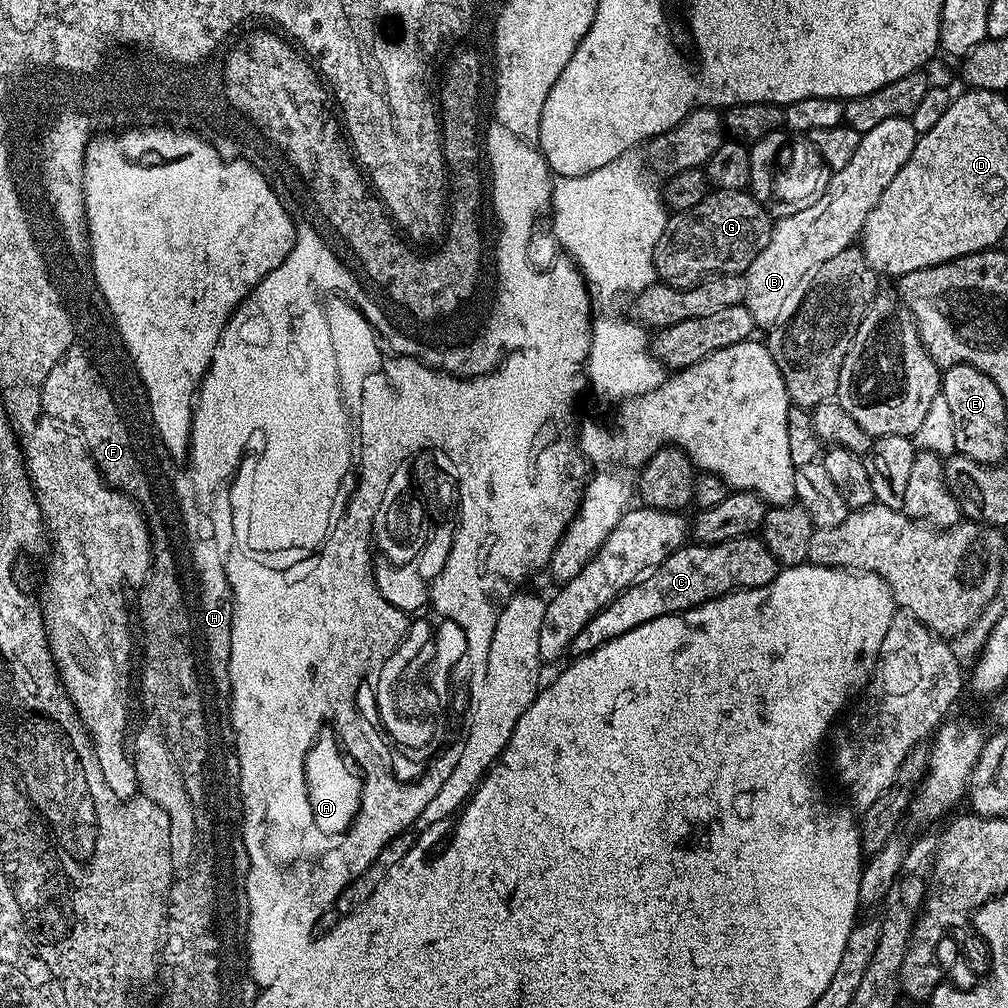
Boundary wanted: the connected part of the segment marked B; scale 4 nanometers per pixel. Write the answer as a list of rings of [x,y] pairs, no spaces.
[[[902,116],[886,118],[886,122],[861,135],[854,158],[850,158],[849,164],[842,166],[842,170],[833,172],[828,189],[818,202],[814,202],[814,206],[779,217],[773,223],[766,250],[754,258],[746,273],[743,299],[748,304],[753,325],[761,324],[764,330],[771,330],[796,315],[802,298],[812,289],[818,266],[857,243],[870,210],[874,210],[874,206],[878,206],[878,198],[882,198],[882,190],[886,190],[894,174],[906,166],[917,135],[911,119]]]

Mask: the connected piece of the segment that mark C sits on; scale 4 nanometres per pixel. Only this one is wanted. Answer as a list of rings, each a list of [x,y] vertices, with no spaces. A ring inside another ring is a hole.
[[[755,535],[734,538],[717,544],[689,543],[687,546],[679,548],[674,554],[670,554],[670,558],[662,561],[643,580],[637,580],[620,595],[615,596],[601,612],[594,614],[594,618],[590,618],[590,622],[586,622],[586,626],[582,626],[578,638],[574,638],[574,642],[570,642],[568,652],[573,657],[585,656],[598,650],[598,646],[634,630],[634,626],[642,626],[642,622],[650,622],[654,618],[669,616],[675,612],[685,612],[688,608],[696,608],[700,604],[716,600],[719,596],[725,596],[728,592],[742,588],[766,586],[770,582],[774,582],[777,571],[778,565],[774,554],[770,554],[763,539],[757,538]]]

